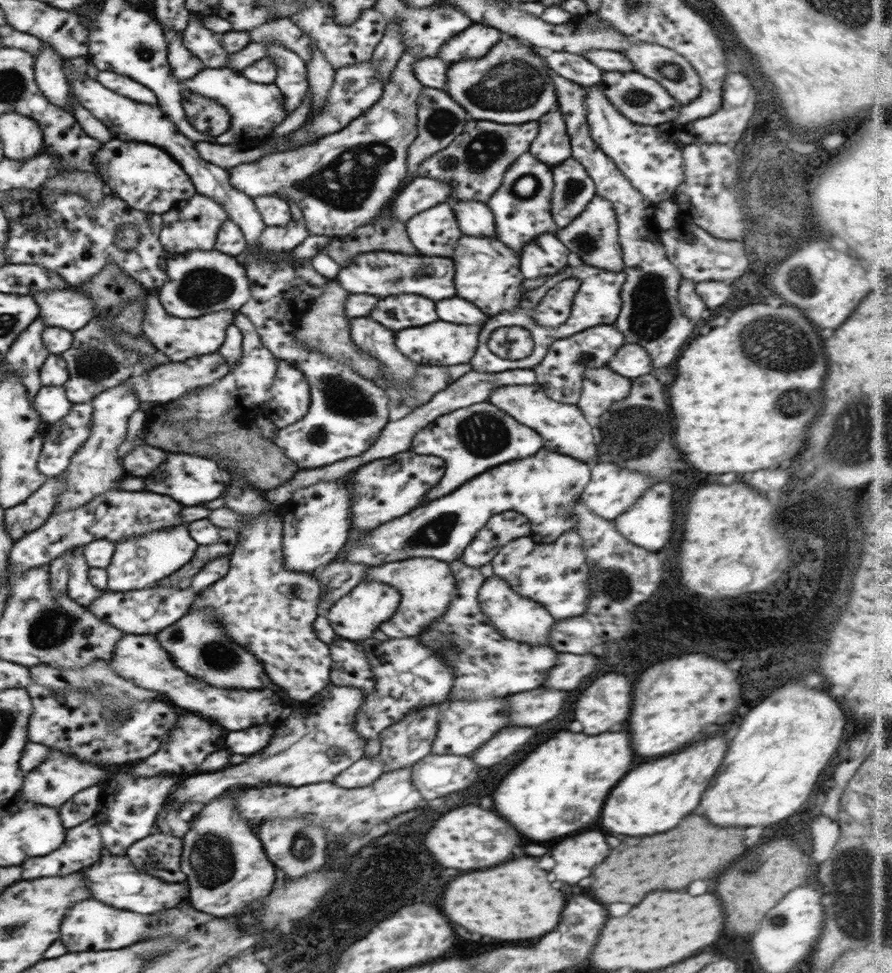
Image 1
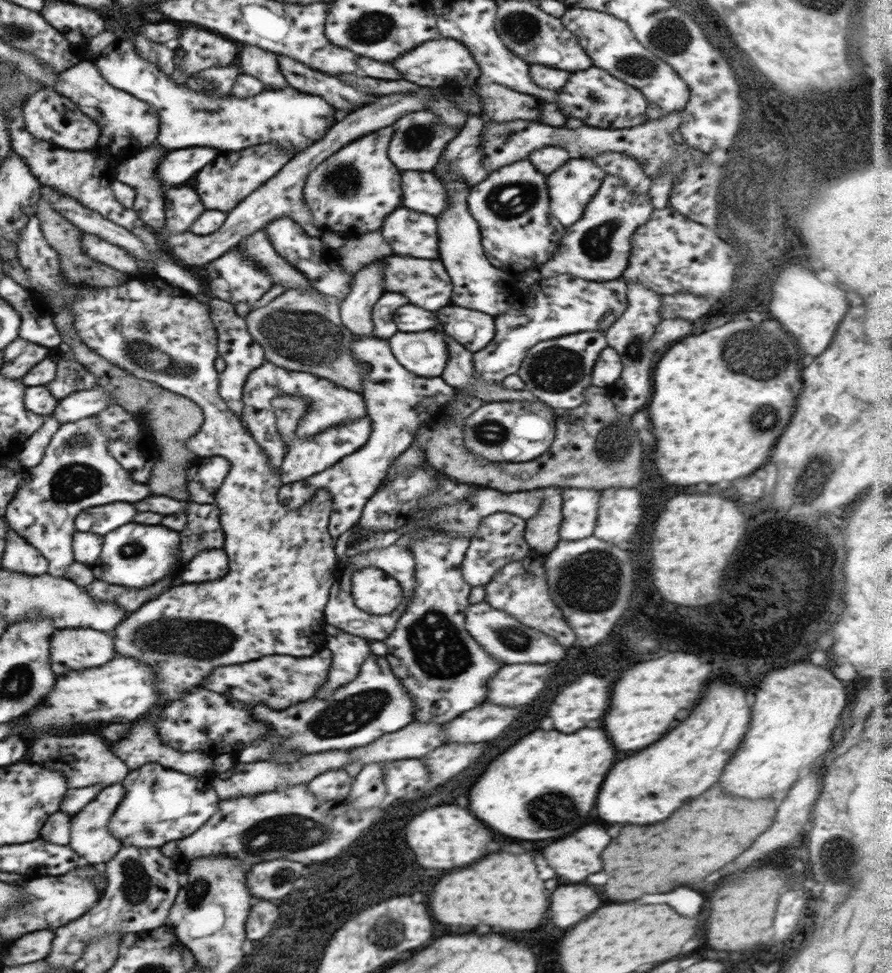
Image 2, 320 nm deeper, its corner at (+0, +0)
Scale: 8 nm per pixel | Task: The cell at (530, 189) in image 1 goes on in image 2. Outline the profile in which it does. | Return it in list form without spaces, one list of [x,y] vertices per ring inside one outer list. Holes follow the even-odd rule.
[[[528,160],[489,173],[488,178],[470,190],[467,202],[470,214],[480,226],[484,252],[496,268],[514,268],[516,272],[538,268],[558,250],[560,238],[552,238],[554,230],[565,234],[566,227],[550,214],[546,176]]]

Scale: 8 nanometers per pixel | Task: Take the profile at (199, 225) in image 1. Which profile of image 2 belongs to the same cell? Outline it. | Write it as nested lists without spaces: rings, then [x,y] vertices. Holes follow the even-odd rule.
[[[172,188],[165,192],[165,228],[166,234],[184,234],[191,232],[193,222],[207,208],[192,188]]]

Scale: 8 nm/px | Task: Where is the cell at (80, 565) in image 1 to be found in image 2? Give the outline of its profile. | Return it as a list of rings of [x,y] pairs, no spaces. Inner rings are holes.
[[[95,416],[61,424],[42,460],[36,466],[25,468],[26,479],[7,504],[4,517],[9,527],[42,553],[49,562],[51,577],[66,578],[67,568],[75,561],[72,539],[75,518],[82,509],[114,502],[138,502],[150,496],[150,488],[136,484],[107,449],[110,442]]]

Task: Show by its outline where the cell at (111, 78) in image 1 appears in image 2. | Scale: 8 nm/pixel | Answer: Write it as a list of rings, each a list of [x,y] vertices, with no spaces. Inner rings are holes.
[[[83,60],[72,68],[64,70],[59,74],[55,85],[50,87],[58,95],[72,100],[72,103],[84,114],[95,117],[100,126],[101,138],[88,151],[100,154],[100,158],[108,158],[101,162],[103,165],[113,168],[134,157],[134,152],[156,142],[158,126],[160,126],[160,118],[158,118],[156,110],[152,110],[152,106],[149,106],[148,103],[108,84],[100,71],[96,70],[93,60]]]

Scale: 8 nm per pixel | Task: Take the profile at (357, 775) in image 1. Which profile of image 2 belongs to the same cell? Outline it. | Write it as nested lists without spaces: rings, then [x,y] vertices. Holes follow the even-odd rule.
[[[344,769],[336,770],[336,772],[324,772],[308,784],[308,790],[318,798],[335,802],[337,799],[347,796],[351,791],[353,780],[354,777],[350,778]]]

